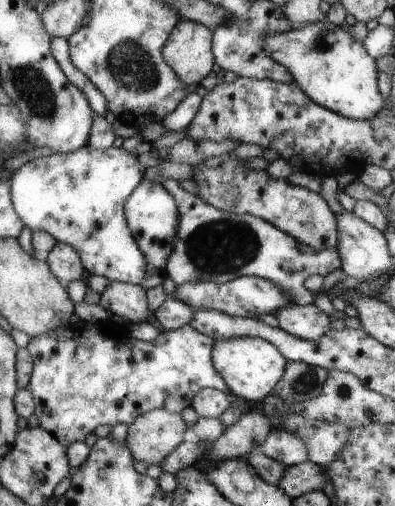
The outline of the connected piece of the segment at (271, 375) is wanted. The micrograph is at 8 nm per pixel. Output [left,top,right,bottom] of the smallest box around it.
[213,337,289,406]

